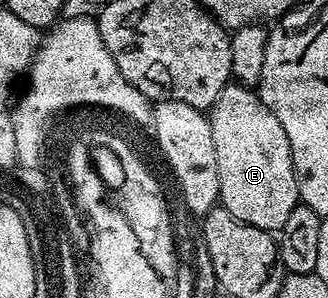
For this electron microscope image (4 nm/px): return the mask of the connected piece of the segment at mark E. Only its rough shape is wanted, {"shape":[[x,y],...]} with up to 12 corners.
{"shape":[[230,82],[206,115],[219,203],[279,233],[300,203],[282,122]]}

